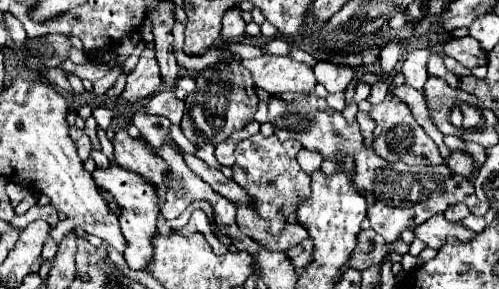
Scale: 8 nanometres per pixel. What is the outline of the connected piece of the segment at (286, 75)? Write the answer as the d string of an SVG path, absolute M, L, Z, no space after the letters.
M260 56L254 60L240 60L250 70L254 84L268 94L312 90L316 84L312 66L294 62L290 56Z

